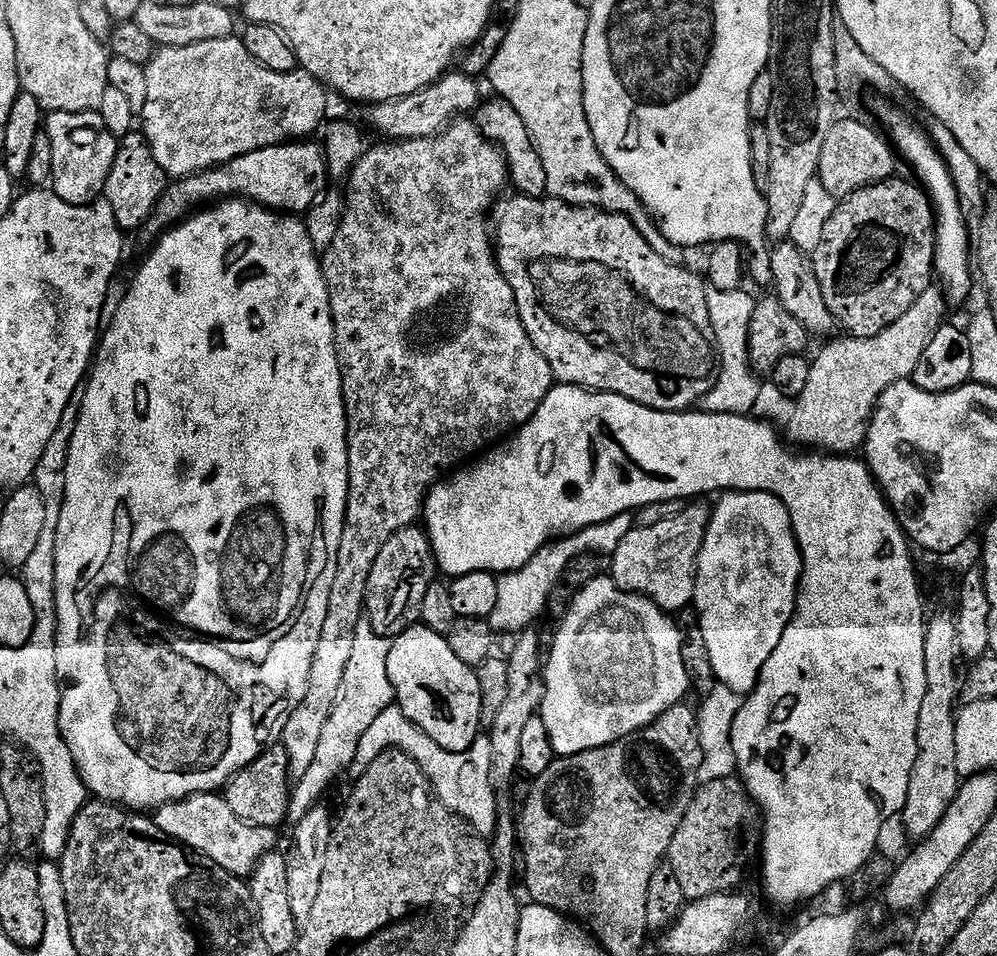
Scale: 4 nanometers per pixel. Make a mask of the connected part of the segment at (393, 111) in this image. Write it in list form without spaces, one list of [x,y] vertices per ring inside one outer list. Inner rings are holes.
[[[450,72],[442,76],[430,87],[407,95],[406,98],[388,99],[384,103],[367,105],[362,111],[363,120],[389,139],[414,140],[418,137],[430,137],[457,119],[471,113],[479,107],[477,81],[461,72]]]

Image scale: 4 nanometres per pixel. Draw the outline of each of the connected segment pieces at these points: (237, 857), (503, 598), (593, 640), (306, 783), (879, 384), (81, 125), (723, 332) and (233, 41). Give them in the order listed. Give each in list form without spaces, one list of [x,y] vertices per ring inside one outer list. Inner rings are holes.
[[[195,792],[192,796],[186,796],[183,800],[169,799],[155,809],[154,822],[170,838],[174,838],[185,848],[192,848],[201,852],[203,856],[209,856],[222,870],[241,878],[253,873],[256,865],[263,856],[271,853],[276,844],[275,828],[259,828],[253,824],[247,824],[225,802],[223,795],[216,792]]]
[[[623,512],[604,523],[593,527],[584,528],[580,532],[572,533],[571,536],[561,537],[549,541],[531,559],[526,566],[518,571],[503,573],[498,578],[498,601],[496,607],[496,626],[492,631],[496,634],[519,634],[533,627],[532,623],[539,618],[547,604],[552,590],[561,583],[563,574],[570,561],[579,559],[583,555],[593,554],[596,556],[610,556],[616,552],[618,545],[626,534],[632,532],[635,527],[635,515]]]
[[[597,578],[589,582],[586,587],[579,589],[575,593],[572,605],[568,608],[568,613],[564,616],[564,621],[560,624],[560,629],[556,632],[556,641],[552,644],[552,653],[547,653],[546,667],[542,672],[542,683],[544,686],[544,700],[540,704],[538,715],[544,720],[546,732],[552,743],[553,750],[557,757],[573,756],[582,754],[586,750],[594,750],[602,745],[612,744],[616,740],[630,738],[635,732],[640,732],[643,728],[651,726],[660,717],[661,710],[672,708],[685,699],[688,692],[690,679],[686,672],[684,662],[682,662],[682,642],[681,630],[676,629],[676,624],[669,613],[657,608],[653,600],[646,596],[638,596],[635,592],[623,592],[611,578]],[[628,700],[644,700],[648,708],[628,708]]]
[[[366,620],[356,624],[353,636],[354,644],[351,646],[350,658],[344,671],[337,709],[331,712],[326,726],[323,727],[314,762],[310,762],[310,770],[306,770],[302,779],[295,781],[290,792],[287,823],[292,826],[302,822],[302,818],[306,817],[308,811],[321,799],[319,796],[323,794],[328,783],[351,764],[374,718],[387,711],[395,701],[395,692],[388,674],[392,640],[376,634]]]
[[[939,287],[927,288],[882,334],[874,334],[870,338],[843,338],[844,340],[829,339],[824,349],[810,360],[810,379],[802,389],[802,394],[795,397],[794,418],[786,428],[786,436],[793,445],[804,450],[819,450],[824,454],[852,454],[855,450],[863,449],[868,434],[869,420],[879,402],[880,395],[896,382],[911,378],[914,366],[918,366],[918,358],[922,358],[922,350],[934,338],[934,334],[945,323],[944,308],[946,309],[946,296]]]
[[[99,111],[51,113],[46,120],[46,131],[50,138],[52,155],[51,191],[55,192],[58,198],[62,198],[62,202],[93,203],[103,193],[110,166],[114,166],[117,136],[106,130]]]
[[[744,291],[722,292],[708,297],[718,371],[711,390],[699,402],[699,407],[706,412],[747,416],[757,401],[761,381],[752,367],[752,359],[748,356],[748,327],[757,301],[752,300],[751,294]]]
[[[235,35],[210,42],[194,42],[194,46],[160,48],[144,72],[147,95],[142,113],[142,135],[158,166],[162,166],[165,176],[169,178],[207,172],[210,168],[230,163],[234,158],[275,144],[303,141],[311,137],[308,136],[311,132],[319,133],[326,120],[324,111],[328,108],[329,93],[325,85],[303,70],[266,70],[266,66],[259,64],[246,50],[243,39]]]

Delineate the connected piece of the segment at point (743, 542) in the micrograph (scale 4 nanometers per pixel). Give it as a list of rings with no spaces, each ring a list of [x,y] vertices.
[[[729,490],[717,500],[720,501],[716,505],[711,505],[708,529],[696,558],[696,589],[692,604],[696,608],[696,620],[700,623],[698,634],[706,642],[707,653],[710,654],[713,677],[723,687],[743,693],[744,672],[760,673],[770,654],[774,654],[774,646],[778,646],[786,626],[792,621],[804,563],[790,514],[774,494]]]

